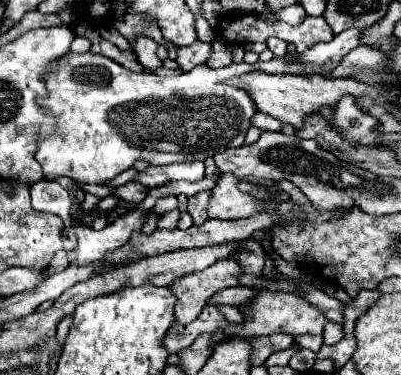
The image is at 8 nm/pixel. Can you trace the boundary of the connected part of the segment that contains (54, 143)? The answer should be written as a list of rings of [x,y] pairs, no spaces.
[[[346,29],[340,35],[334,35],[328,43],[318,43],[306,53],[294,53],[294,63],[284,63],[280,57],[274,57],[270,61],[258,61],[254,65],[248,63],[230,63],[222,69],[210,69],[206,65],[198,65],[192,71],[178,73],[172,77],[158,77],[158,75],[144,75],[134,73],[120,63],[96,55],[96,53],[82,53],[80,57],[74,57],[72,51],[66,53],[66,57],[60,57],[50,65],[46,71],[46,77],[42,77],[48,95],[38,97],[38,103],[48,109],[48,113],[54,117],[54,133],[38,143],[36,149],[36,161],[44,169],[44,179],[54,181],[56,177],[72,177],[80,183],[102,183],[110,181],[128,167],[134,165],[134,161],[146,161],[148,165],[166,165],[166,163],[180,163],[180,161],[204,161],[212,157],[214,153],[228,149],[228,147],[240,147],[244,145],[244,135],[250,127],[250,117],[256,113],[254,103],[250,95],[238,87],[228,85],[226,81],[232,77],[240,77],[244,73],[252,71],[264,71],[264,73],[324,73],[338,65],[338,61],[360,45],[360,29]]]

